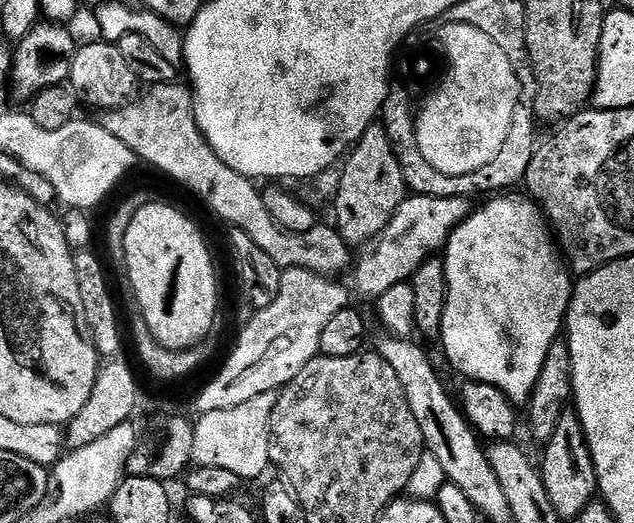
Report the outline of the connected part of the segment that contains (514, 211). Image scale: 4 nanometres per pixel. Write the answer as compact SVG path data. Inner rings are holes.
M499 194L488 202L484 208L476 207L471 215L463 219L453 230L453 234L447 240L445 255L442 257L447 275L447 301L445 302L445 318L443 319L443 334L441 345L447 360L467 380L477 382L489 382L489 386L497 386L511 399L516 406L523 406L530 401L535 393L537 378L541 378L541 366L545 366L545 354L549 354L549 346L560 339L565 328L567 318L567 307L571 304L571 293L573 291L573 276L569 271L560 249L557 247L556 237L543 209L534 200L523 196L511 196L515 194Z

